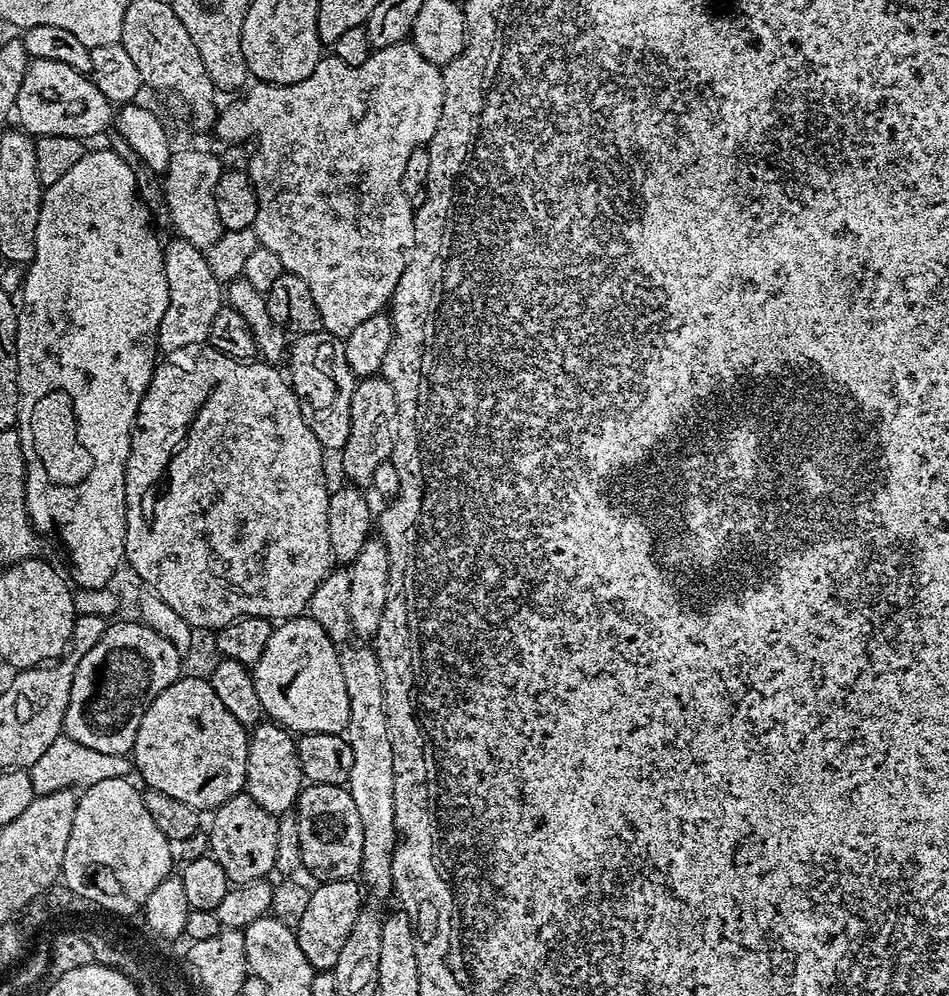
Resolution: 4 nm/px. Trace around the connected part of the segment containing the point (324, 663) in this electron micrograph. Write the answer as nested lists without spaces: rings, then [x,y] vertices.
[[[301,614],[277,623],[251,674],[269,721],[293,734],[317,732],[338,736],[347,729],[350,698],[346,698],[338,645],[311,615]]]

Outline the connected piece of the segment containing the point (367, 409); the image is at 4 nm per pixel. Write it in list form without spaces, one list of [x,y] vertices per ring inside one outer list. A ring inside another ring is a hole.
[[[380,374],[363,377],[356,385],[354,398],[350,398],[350,438],[339,453],[340,464],[348,475],[347,483],[371,485],[374,470],[378,470],[382,462],[391,460],[396,445],[397,418],[398,402],[394,396],[394,386],[390,386],[390,382]]]

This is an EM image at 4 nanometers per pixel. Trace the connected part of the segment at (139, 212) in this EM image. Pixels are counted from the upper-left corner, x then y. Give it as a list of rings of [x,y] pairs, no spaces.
[[[111,150],[105,152],[85,151],[81,160],[74,162],[58,182],[47,185],[44,201],[38,214],[36,253],[32,263],[24,272],[22,297],[24,304],[18,308],[18,386],[20,387],[20,423],[18,431],[24,455],[24,501],[28,516],[37,533],[45,534],[52,527],[60,531],[60,540],[68,551],[72,563],[71,579],[82,588],[107,588],[113,582],[112,575],[125,563],[124,543],[126,542],[126,474],[128,456],[132,453],[132,427],[136,425],[138,406],[152,381],[152,373],[158,363],[158,341],[156,331],[160,329],[162,314],[168,305],[168,287],[164,269],[162,240],[156,237],[157,229],[148,215],[146,206],[136,191],[134,174],[130,166]]]

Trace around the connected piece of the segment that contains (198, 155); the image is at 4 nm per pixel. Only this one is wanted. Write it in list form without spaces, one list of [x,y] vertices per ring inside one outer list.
[[[176,150],[173,151],[162,180],[167,205],[170,206],[172,228],[181,239],[201,250],[207,250],[224,231],[214,201],[214,190],[221,180],[223,171],[217,153],[212,154],[204,150]]]

